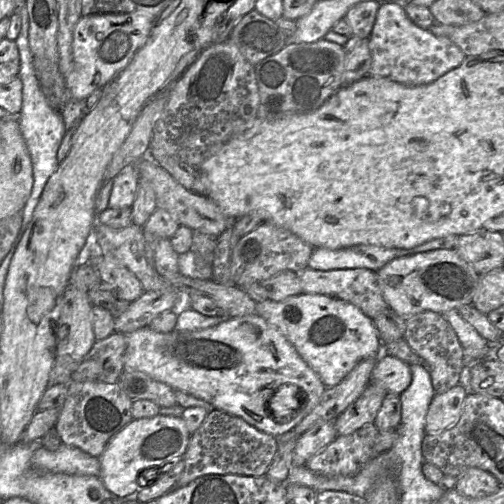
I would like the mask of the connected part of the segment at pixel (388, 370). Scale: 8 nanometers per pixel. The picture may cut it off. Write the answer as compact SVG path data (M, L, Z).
M381 354L371 374L370 383L382 387L387 393L402 394L411 384L412 373L410 365L389 354Z

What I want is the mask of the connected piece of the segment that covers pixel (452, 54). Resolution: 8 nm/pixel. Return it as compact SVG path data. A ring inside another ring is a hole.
M381 2L368 44L372 58L368 75L407 86L429 84L459 66L466 57L449 38L414 24L398 2Z

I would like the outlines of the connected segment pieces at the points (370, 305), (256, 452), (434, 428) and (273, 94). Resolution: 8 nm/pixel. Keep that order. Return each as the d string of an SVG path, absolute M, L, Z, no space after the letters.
M308 267L295 273L299 276L303 294L326 295L349 302L372 320L383 311L390 309L383 298L377 274L370 269L354 268L320 271Z
M214 409L191 435L182 459L185 468L172 490L210 474L264 475L277 452L277 438L248 424L242 418Z
M458 384L448 391L435 394L426 415L426 434L440 433L457 423L469 391Z
M324 38L311 43L288 42L279 52L255 66L260 103L257 117L265 120L309 113L321 107L342 85L345 51Z

